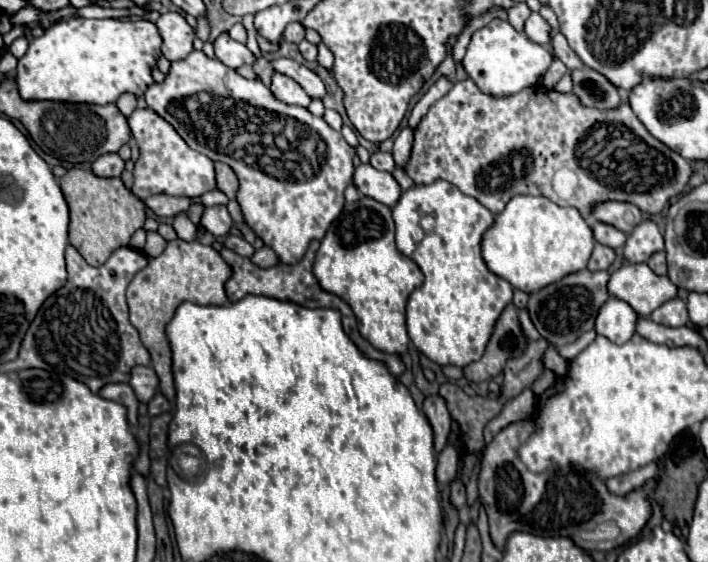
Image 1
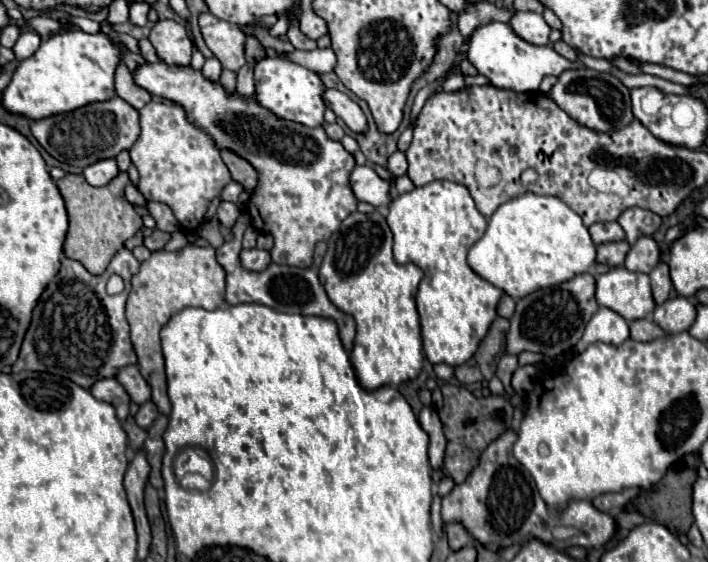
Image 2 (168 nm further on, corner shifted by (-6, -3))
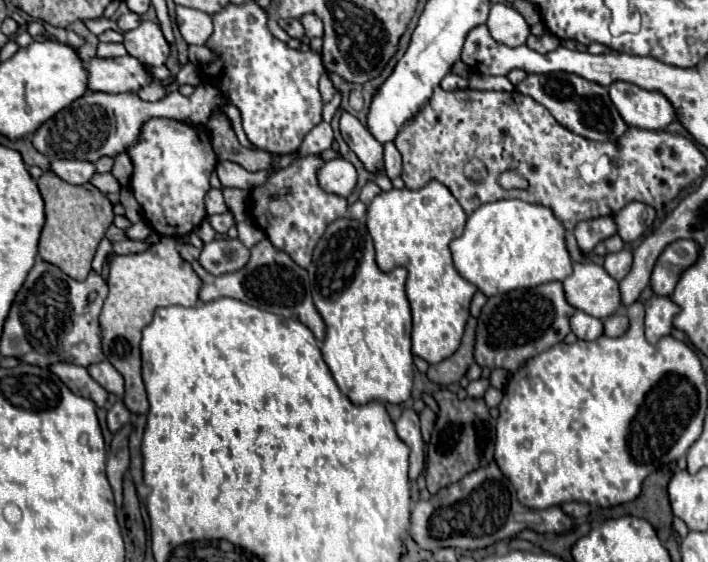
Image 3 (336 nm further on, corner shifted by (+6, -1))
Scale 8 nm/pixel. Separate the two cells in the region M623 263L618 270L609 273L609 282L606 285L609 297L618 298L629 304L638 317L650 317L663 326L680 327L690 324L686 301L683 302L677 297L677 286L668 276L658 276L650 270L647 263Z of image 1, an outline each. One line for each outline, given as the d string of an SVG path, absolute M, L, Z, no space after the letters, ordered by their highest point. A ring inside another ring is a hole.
M623 263L618 270L612 272L612 274L609 273L609 282L607 282L606 289L609 297L618 298L629 304L638 317L649 317L664 302L677 298L677 286L670 281L668 276L658 276L650 270L647 263Z
M679 297L664 302L649 317L663 326L680 327L690 324L686 301L683 302Z

